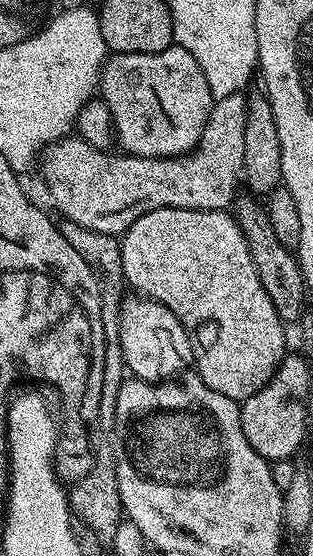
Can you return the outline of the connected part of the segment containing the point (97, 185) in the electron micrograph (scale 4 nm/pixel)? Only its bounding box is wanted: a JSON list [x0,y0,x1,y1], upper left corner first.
[39,92,249,237]

